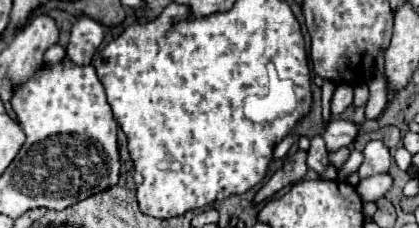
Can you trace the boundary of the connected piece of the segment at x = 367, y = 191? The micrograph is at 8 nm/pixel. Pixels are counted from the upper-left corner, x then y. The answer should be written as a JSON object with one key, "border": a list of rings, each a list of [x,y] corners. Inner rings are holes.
{"border":[[[384,173],[384,175],[372,175],[372,177],[364,179],[358,185],[358,195],[364,201],[376,201],[376,199],[384,197],[390,187],[392,187],[392,179],[390,179],[388,173]]]}

